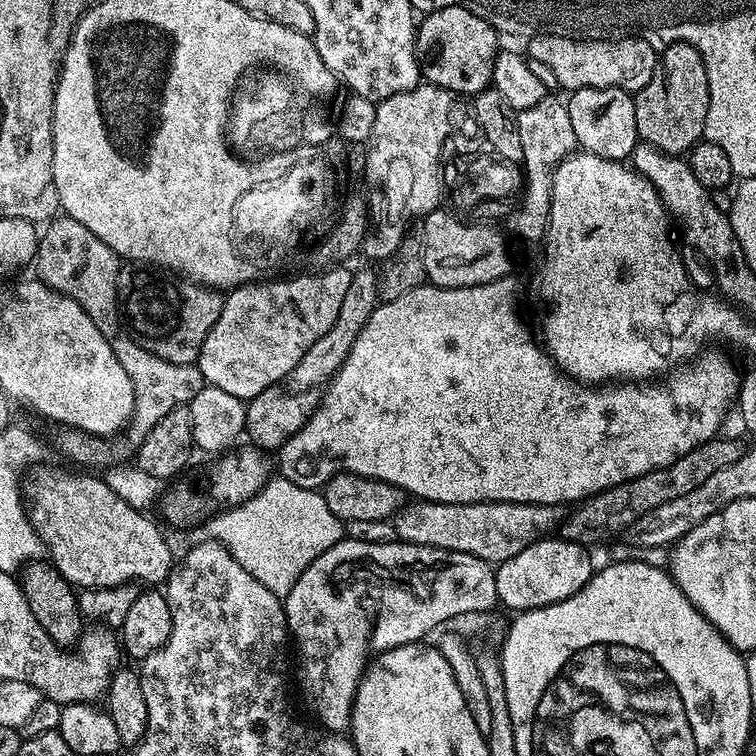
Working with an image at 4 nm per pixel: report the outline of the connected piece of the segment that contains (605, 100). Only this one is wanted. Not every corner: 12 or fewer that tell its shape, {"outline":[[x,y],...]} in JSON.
{"outline":[[583,88],[566,103],[583,151],[617,162],[640,140],[633,93]]}

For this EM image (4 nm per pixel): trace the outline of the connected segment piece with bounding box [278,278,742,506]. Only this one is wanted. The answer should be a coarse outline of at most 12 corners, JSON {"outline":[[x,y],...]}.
{"outline":[[512,278],[376,305],[279,475],[575,505],[741,373],[577,384]]}

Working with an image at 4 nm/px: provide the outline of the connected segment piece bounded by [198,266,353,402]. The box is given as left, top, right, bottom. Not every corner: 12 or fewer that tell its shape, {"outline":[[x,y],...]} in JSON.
{"outline":[[344,266],[233,288],[202,342],[205,385],[277,387],[334,326]]}

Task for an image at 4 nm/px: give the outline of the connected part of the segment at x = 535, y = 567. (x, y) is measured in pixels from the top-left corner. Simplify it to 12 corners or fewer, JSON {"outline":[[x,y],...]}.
{"outline":[[534,540],[495,565],[495,599],[545,608],[592,581],[585,545]]}

